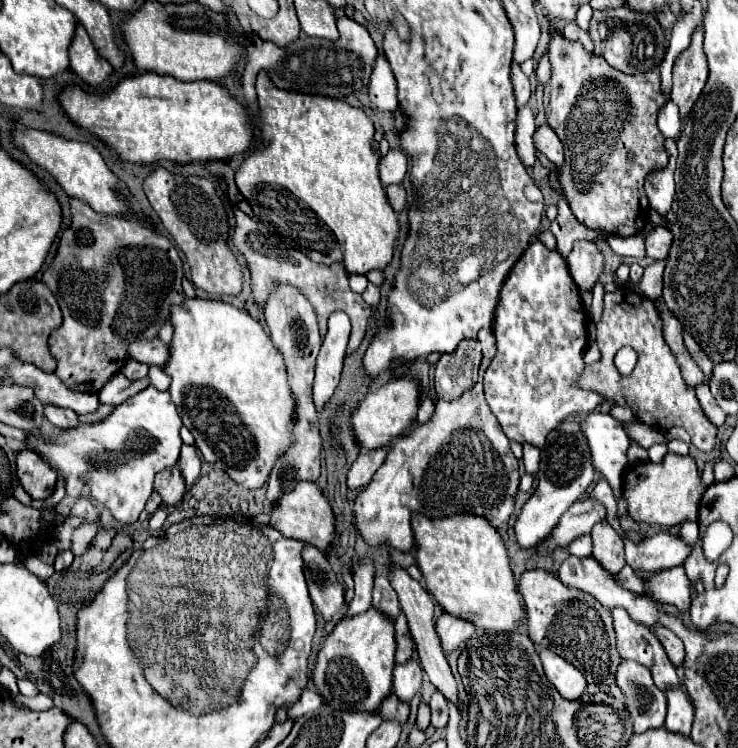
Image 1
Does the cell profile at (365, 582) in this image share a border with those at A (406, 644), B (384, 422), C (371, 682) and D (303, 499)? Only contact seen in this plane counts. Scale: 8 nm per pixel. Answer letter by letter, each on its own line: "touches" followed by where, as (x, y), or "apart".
A: apart
B: apart
C: touches (356, 615)
D: apart

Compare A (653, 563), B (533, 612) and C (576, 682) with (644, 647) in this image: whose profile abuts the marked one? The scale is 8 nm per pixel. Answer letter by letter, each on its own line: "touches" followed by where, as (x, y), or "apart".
A: apart
B: touches (615, 635)
C: apart

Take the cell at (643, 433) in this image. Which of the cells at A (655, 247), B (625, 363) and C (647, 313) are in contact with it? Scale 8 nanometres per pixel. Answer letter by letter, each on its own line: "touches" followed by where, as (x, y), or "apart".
A: apart
B: apart
C: touches (649, 425)

